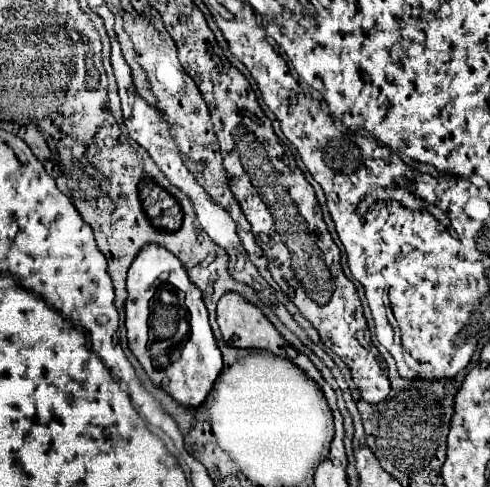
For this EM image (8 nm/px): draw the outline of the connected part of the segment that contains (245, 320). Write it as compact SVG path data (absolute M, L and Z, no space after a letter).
M237 293L219 299L217 323L223 341L239 349L271 351L271 339L277 335L277 329L265 319L261 309L247 303Z

